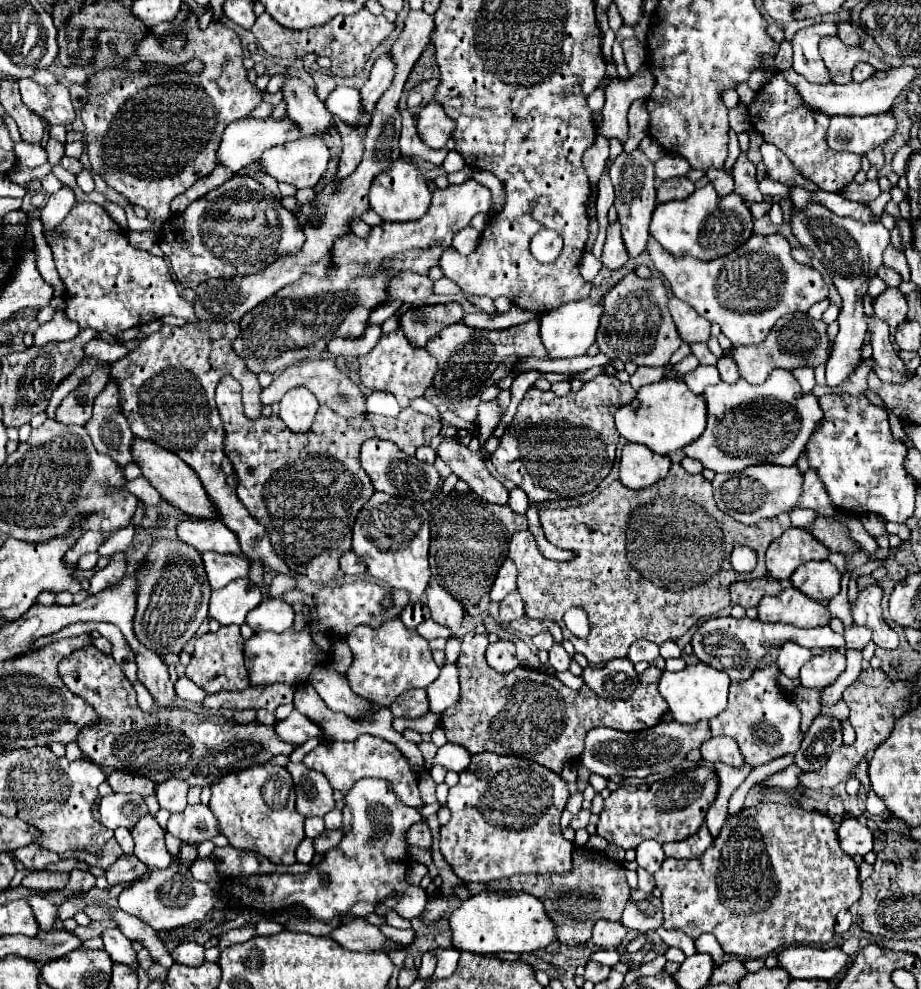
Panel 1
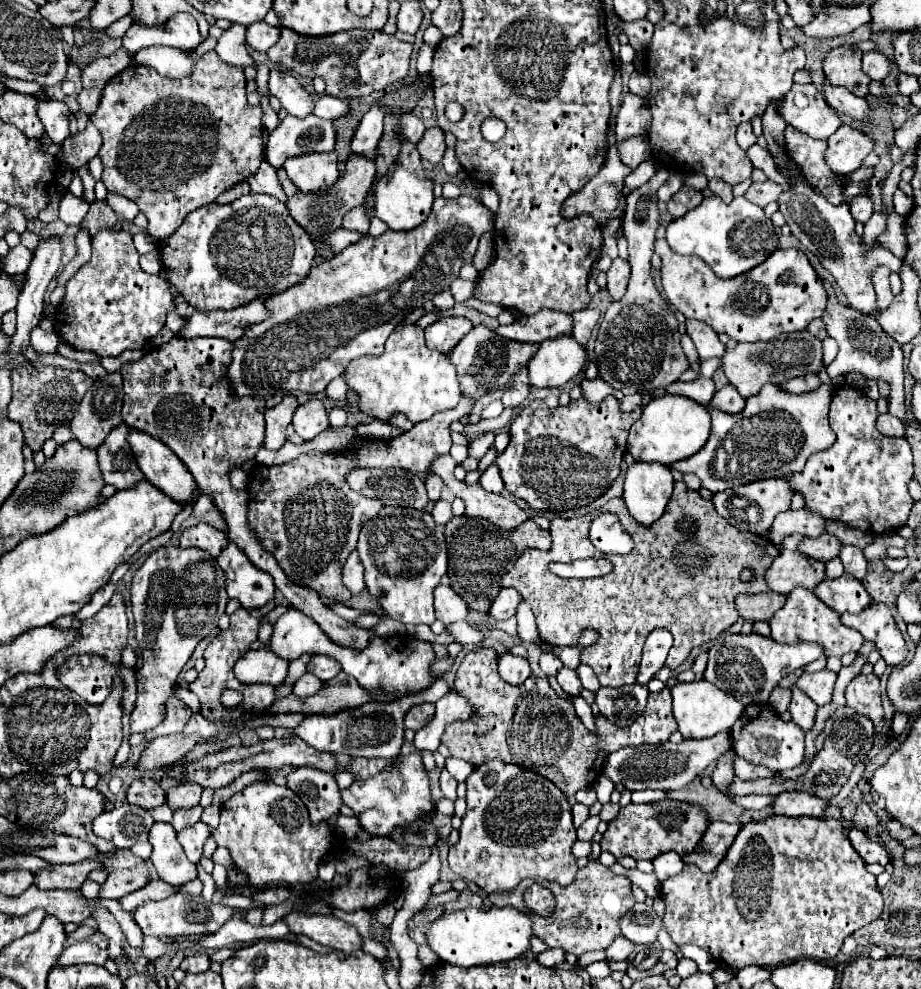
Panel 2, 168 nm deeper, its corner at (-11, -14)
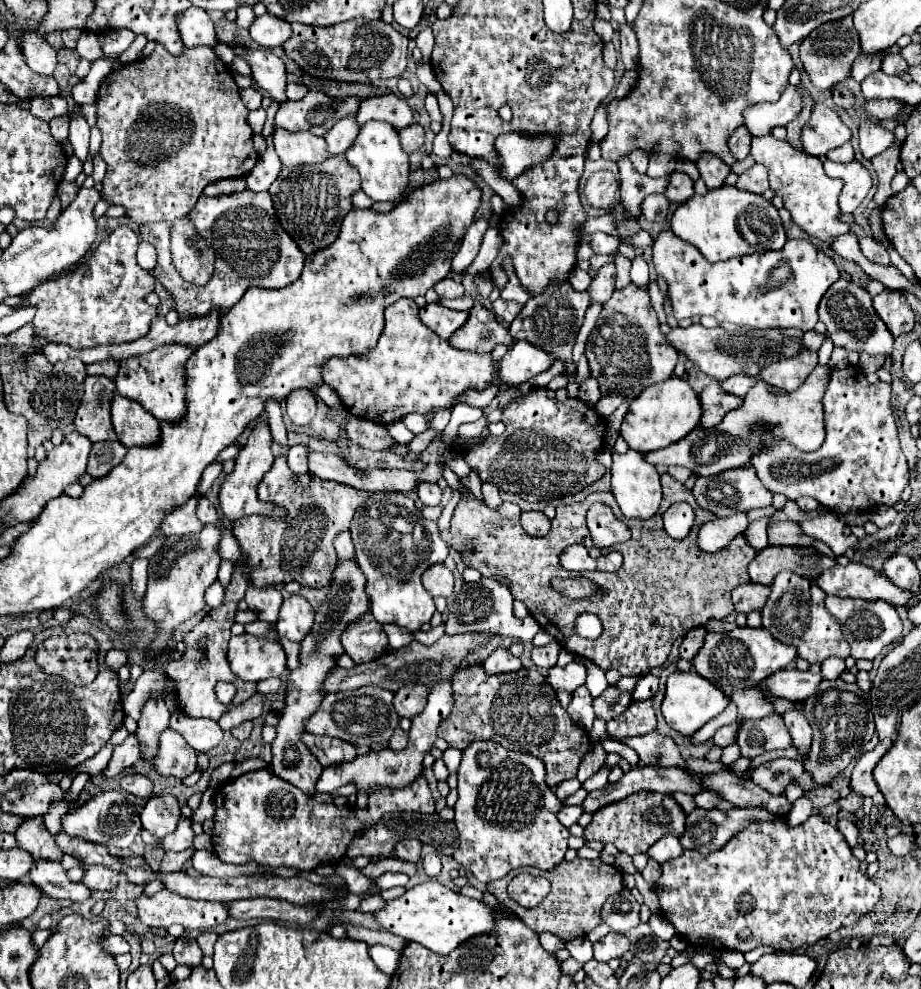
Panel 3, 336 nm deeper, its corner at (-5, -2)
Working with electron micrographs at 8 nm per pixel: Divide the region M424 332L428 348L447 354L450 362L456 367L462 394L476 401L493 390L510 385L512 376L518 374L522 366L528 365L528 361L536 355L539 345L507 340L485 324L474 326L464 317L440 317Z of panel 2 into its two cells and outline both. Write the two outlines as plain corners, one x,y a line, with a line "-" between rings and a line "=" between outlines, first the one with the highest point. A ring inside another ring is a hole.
440,317
424,330
425,344
430,349
448,355
472,328
474,324
468,318
=
479,324
474,326
447,356
456,367
462,394
477,401
493,390
510,385
512,376
518,374
522,366
527,366
532,356
536,355
538,345
507,340
485,324

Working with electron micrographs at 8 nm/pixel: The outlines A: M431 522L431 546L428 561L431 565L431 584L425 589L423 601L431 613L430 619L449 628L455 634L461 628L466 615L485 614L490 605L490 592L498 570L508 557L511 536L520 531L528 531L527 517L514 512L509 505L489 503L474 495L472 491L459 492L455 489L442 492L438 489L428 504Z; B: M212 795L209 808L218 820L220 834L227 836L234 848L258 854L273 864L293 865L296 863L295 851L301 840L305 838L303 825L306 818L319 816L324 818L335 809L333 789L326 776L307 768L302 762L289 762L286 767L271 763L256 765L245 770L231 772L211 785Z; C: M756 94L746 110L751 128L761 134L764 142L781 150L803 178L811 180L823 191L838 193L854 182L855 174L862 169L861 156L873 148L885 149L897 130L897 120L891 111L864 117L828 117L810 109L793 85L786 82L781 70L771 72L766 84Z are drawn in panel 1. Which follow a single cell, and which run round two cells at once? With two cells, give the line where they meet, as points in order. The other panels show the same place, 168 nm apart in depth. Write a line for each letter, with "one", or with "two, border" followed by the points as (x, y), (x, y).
A: two, border (431, 582), (433, 581), (440, 585), (462, 607), (466, 614)
B: two, border (286, 766), (293, 782), (295, 808), (305, 818)
C: two, border (832, 117), (825, 134), (825, 140), (828, 145), (835, 150), (854, 152), (861, 155)

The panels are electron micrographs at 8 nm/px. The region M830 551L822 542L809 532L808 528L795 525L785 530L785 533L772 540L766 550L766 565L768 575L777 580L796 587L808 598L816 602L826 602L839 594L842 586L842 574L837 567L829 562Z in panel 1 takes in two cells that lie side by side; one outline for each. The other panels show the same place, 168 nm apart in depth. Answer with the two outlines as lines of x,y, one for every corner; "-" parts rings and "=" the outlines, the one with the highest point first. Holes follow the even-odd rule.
795,525
772,540
766,550
768,575
787,583
796,568
809,561
828,560
829,548
809,532
=
828,560
804,562
797,567
787,584
796,587
816,602
826,602
839,594
842,574

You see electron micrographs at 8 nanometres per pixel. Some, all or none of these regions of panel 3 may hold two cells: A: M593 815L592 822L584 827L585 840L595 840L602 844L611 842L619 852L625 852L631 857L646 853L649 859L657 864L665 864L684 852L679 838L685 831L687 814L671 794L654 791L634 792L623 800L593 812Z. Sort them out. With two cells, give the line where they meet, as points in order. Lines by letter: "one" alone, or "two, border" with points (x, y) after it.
A: two, border (678, 838), (674, 835), (664, 835), (654, 842), (646, 852)

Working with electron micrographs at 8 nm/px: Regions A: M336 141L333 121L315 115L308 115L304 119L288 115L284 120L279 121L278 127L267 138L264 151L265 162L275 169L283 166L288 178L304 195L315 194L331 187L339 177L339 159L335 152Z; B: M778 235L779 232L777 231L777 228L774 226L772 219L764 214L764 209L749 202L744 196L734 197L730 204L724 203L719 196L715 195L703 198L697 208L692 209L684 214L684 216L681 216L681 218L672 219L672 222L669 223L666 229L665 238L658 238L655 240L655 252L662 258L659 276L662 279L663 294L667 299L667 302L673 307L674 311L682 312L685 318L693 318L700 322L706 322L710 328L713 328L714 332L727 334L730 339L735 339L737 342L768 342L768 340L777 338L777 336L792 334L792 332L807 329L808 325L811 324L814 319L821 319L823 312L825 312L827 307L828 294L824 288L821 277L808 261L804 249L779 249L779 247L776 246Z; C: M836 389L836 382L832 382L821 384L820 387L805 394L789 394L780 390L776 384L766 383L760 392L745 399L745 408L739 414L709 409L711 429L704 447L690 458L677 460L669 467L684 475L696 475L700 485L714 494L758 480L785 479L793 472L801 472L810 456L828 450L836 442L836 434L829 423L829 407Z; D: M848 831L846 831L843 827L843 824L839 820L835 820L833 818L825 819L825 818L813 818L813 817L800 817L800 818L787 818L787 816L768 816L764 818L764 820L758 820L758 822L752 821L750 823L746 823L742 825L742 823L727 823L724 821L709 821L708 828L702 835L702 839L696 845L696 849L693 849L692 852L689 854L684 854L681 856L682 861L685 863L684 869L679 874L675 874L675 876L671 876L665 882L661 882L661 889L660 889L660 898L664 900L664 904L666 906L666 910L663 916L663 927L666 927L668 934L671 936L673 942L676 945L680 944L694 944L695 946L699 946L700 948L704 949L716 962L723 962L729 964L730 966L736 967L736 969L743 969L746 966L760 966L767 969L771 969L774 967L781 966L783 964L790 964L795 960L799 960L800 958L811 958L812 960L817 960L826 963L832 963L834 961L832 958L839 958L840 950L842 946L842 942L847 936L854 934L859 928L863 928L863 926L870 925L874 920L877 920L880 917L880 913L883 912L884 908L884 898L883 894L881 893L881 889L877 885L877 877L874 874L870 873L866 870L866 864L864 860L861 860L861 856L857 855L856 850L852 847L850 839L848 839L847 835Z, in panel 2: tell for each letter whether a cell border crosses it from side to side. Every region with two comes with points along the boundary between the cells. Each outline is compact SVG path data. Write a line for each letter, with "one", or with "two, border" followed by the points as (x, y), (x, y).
A: two, border (334, 151), (312, 151), (300, 155), (292, 155), (283, 162), (283, 165)
B: two, border (665, 238), (674, 251), (696, 255), (717, 275), (725, 278), (748, 271), (778, 249)
C: one
D: two, border (742, 825), (719, 864), (711, 871), (704, 872), (693, 863), (685, 864)

